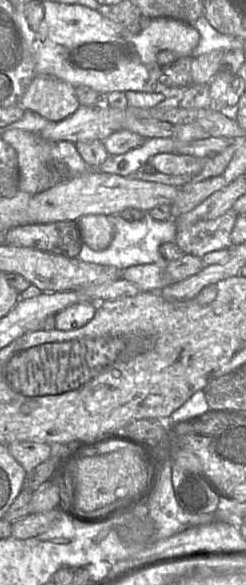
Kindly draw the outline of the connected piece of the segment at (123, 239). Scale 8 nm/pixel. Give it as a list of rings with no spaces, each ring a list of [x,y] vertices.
[[[145,213],[143,219],[135,222],[129,222],[118,214],[110,216],[110,221],[115,228],[115,235],[110,245],[104,250],[95,251],[83,243],[78,257],[80,260],[110,265],[120,270],[136,265],[159,263],[162,262],[160,246],[166,242],[174,242],[177,232],[175,220],[157,221],[148,213]]]

